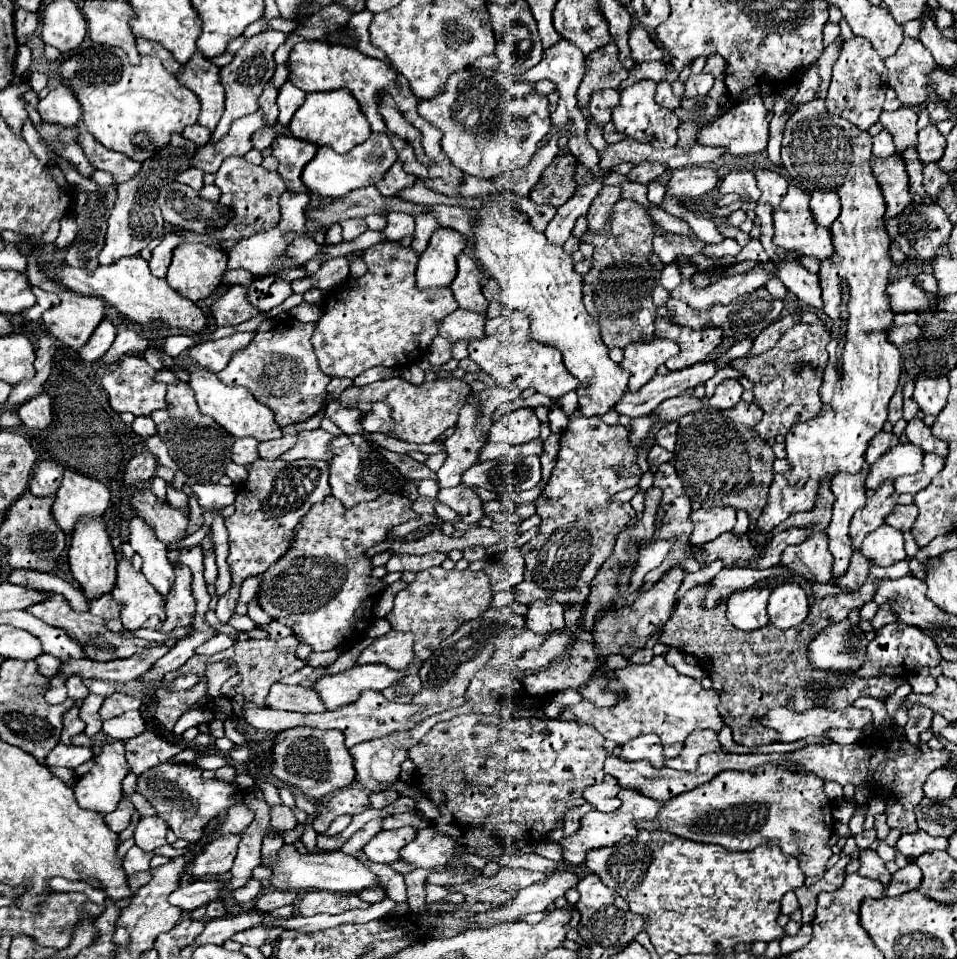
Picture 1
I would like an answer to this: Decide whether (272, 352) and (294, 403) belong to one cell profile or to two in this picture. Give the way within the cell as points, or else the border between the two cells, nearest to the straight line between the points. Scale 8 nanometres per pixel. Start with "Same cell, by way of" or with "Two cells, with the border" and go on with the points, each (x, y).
Same cell, by way of (285, 375)

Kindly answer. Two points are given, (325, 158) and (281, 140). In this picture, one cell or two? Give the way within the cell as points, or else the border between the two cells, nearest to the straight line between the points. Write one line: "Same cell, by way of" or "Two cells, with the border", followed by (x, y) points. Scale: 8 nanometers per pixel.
Two cells, with the border (309, 193), (309, 190), (307, 190), (306, 185), (304, 185), (304, 182), (302, 181), (301, 174), (304, 170), (304, 167), (316, 156), (319, 146)

